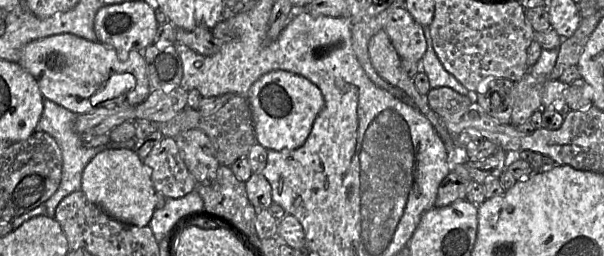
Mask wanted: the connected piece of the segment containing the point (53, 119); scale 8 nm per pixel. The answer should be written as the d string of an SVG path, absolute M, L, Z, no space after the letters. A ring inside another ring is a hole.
M44 99L44 109L37 130L46 132L54 137L62 151L62 174L60 184L54 194L44 203L47 207L47 215L52 218L55 218L57 206L67 195L74 191L81 190L83 171L92 158L106 148L125 148L133 150L138 143L134 137L122 143L110 143L98 147L86 147L82 144L81 137L75 129L77 116L78 114L64 108L63 106L48 99Z

